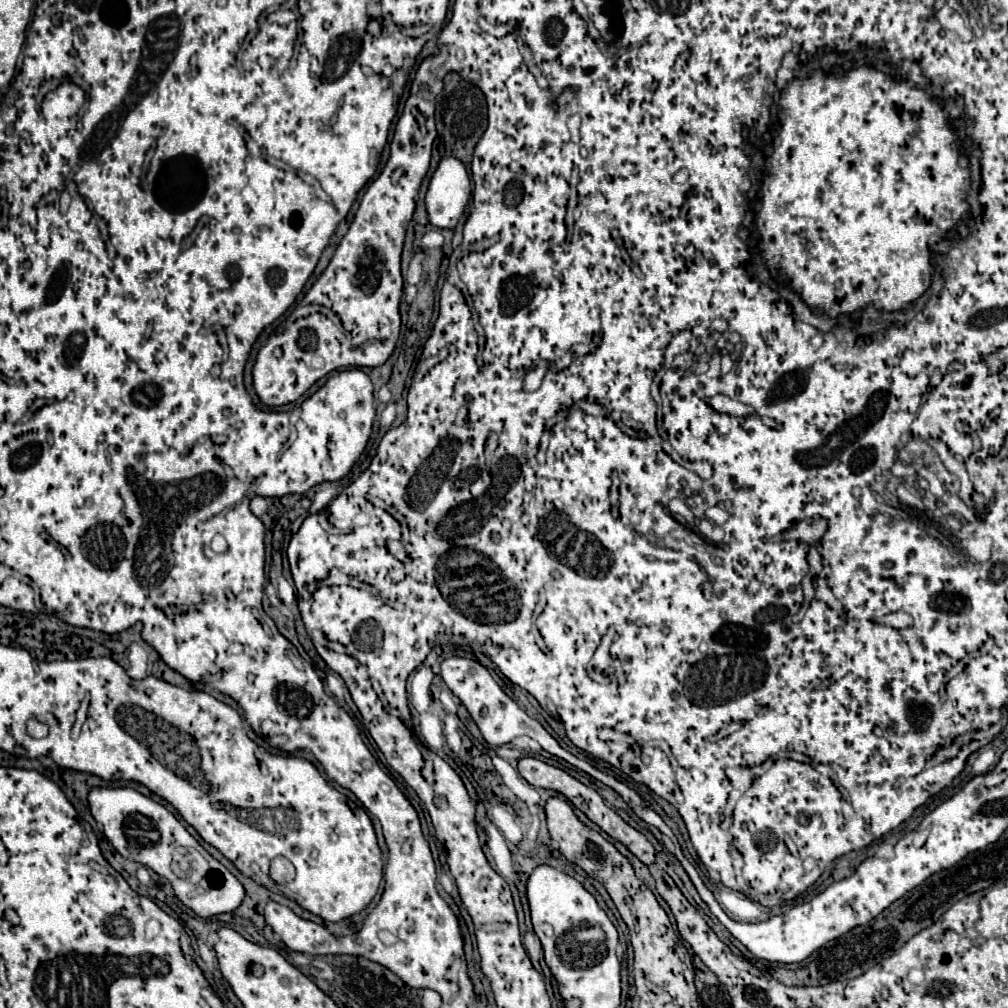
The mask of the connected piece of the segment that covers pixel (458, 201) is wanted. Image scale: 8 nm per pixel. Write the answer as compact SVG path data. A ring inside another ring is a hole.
M442 158L426 192L430 224L452 230L458 224L458 218L464 214L470 192L472 188L466 166L458 158Z

